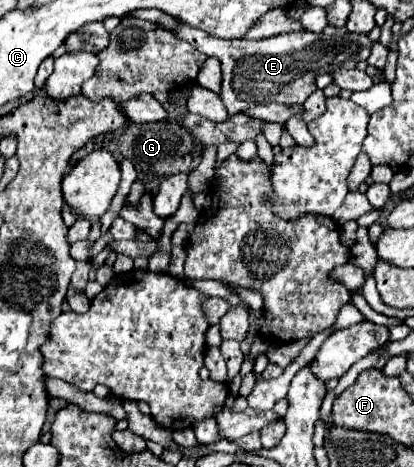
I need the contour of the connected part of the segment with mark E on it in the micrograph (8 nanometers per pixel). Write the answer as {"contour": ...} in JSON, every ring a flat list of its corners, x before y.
{"contour":[[174,18,174,20,176,20,176,28,172,30,174,36,190,42,202,54,214,56,222,62,224,80,222,80,220,98,228,110,228,116,244,112,250,106,264,106,272,102,302,106,306,98,316,90,318,74,324,74,336,68,354,68,360,60,366,60,370,56,370,44,372,44,372,40,366,34,354,34,354,32,348,32,346,28,336,28,336,26,326,26,324,32,294,32,294,34,280,34,266,40,222,40,182,22,180,18]]}

